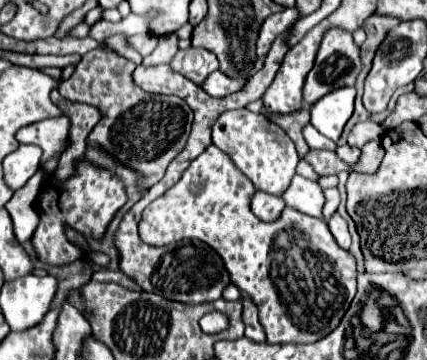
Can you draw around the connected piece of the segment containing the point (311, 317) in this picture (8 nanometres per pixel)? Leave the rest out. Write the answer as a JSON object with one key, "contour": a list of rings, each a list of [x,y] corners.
{"contour":[[[209,145],[191,161],[181,179],[167,189],[165,195],[145,208],[140,221],[140,237],[155,247],[187,237],[207,243],[221,255],[231,283],[245,291],[259,307],[259,321],[265,327],[269,343],[315,343],[339,325],[355,297],[355,259],[335,243],[325,221],[307,217],[293,207],[285,207],[281,217],[271,223],[257,219],[250,208],[255,191],[253,183],[235,167],[231,157],[215,145]]]}

